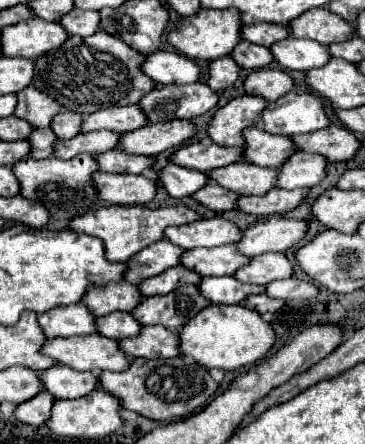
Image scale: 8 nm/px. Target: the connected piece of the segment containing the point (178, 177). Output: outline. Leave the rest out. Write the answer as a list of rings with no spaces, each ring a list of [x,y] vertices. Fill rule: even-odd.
[[[167,165],[161,175],[161,185],[167,189],[171,197],[189,197],[191,193],[199,191],[203,185],[209,183],[209,173],[195,171],[195,169],[185,169],[179,165]]]

